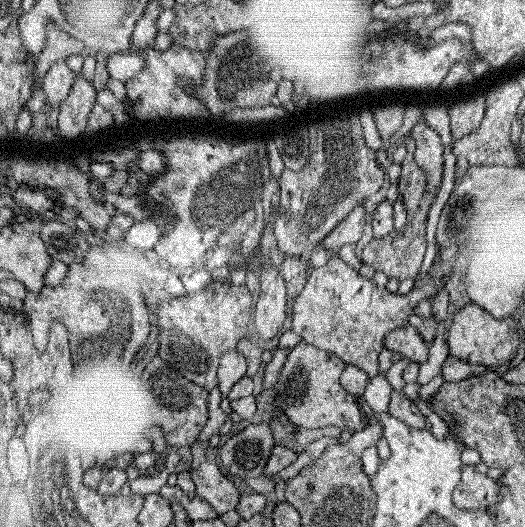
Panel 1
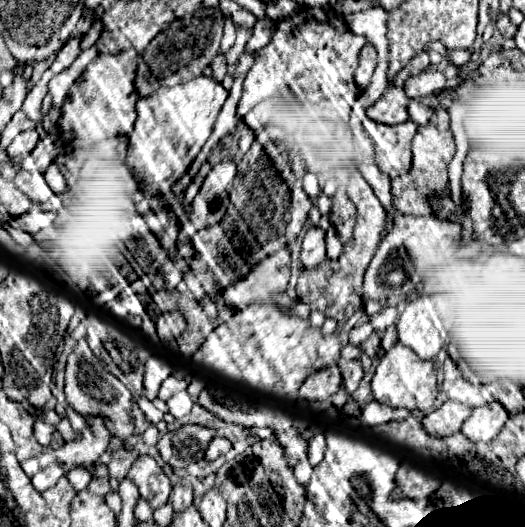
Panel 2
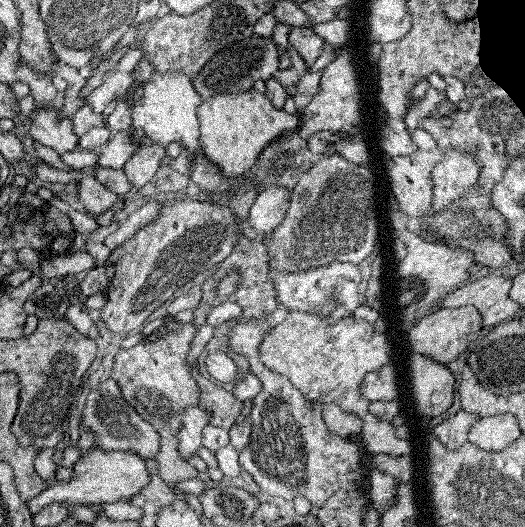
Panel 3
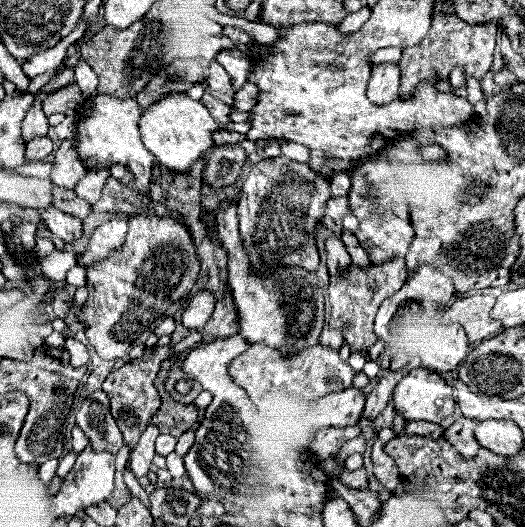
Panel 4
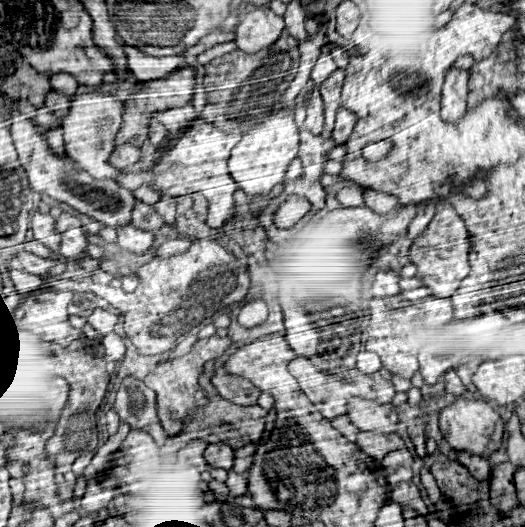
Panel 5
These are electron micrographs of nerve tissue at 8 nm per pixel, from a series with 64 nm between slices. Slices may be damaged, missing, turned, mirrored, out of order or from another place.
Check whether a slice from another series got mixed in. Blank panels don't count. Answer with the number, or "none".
none

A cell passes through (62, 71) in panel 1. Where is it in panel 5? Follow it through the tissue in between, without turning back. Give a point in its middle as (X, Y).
(30, 3)

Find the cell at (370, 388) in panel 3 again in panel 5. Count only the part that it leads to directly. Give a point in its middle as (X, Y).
(367, 416)

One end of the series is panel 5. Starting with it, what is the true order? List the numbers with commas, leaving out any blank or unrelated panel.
5, 4, 3, 2, 1

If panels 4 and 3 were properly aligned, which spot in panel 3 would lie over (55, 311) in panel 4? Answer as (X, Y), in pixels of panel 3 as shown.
(64, 289)

